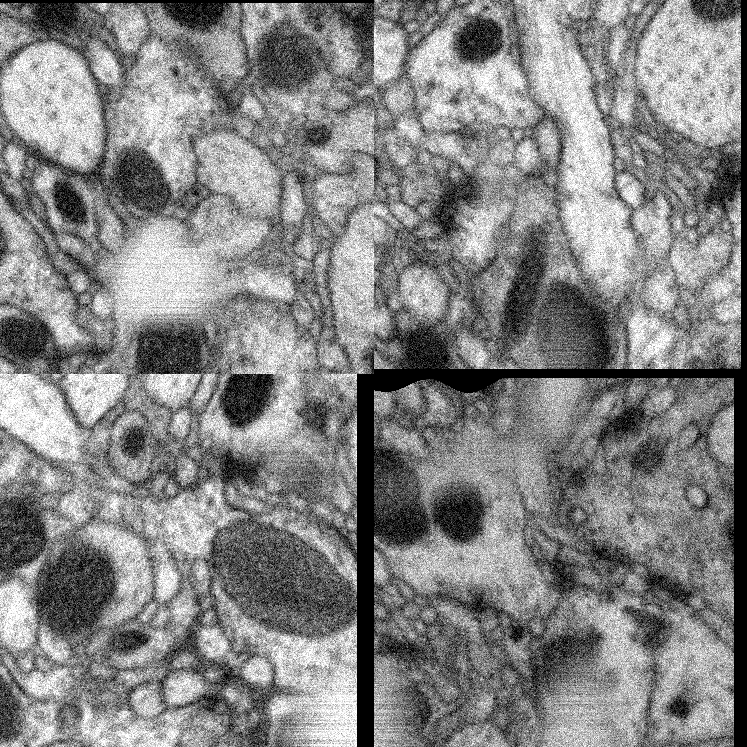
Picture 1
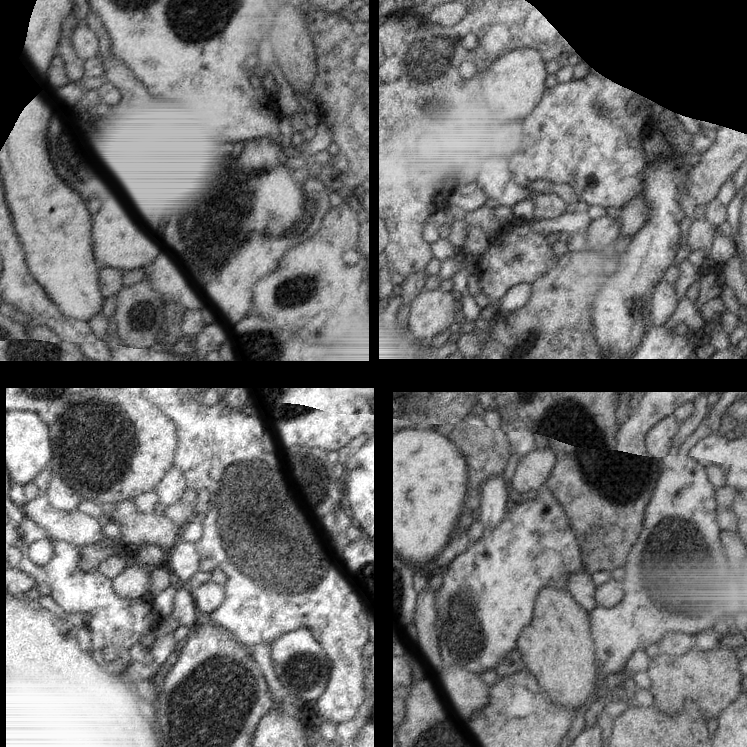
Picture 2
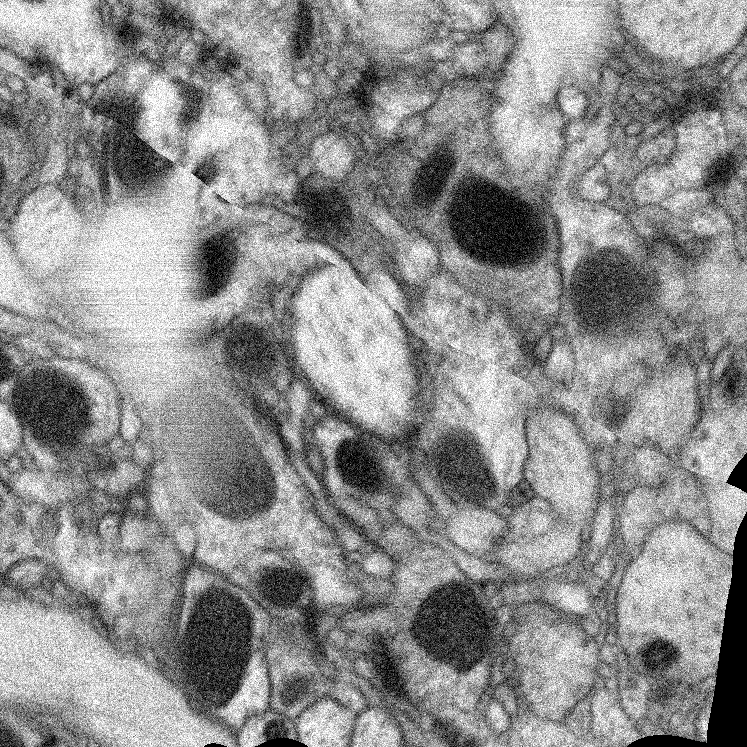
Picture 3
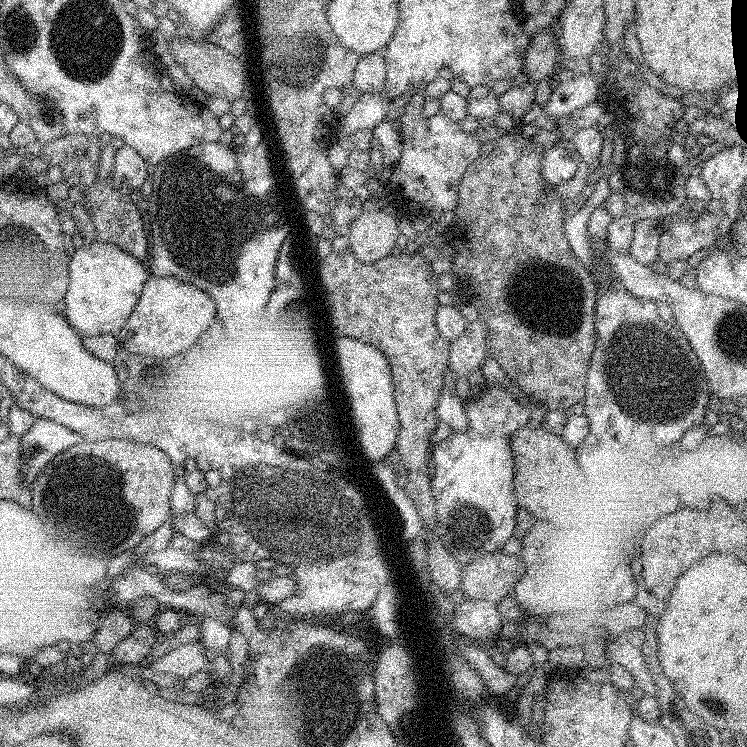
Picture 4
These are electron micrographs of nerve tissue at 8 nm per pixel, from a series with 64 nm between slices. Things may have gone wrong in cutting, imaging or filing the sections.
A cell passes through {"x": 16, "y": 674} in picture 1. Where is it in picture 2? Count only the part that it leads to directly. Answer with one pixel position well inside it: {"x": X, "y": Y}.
{"x": 77, "y": 528}

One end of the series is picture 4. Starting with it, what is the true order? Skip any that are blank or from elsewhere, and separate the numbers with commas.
4, 2, 3, 1

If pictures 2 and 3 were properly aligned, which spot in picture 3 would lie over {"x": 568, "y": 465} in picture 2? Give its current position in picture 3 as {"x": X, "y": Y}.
{"x": 455, "y": 252}

